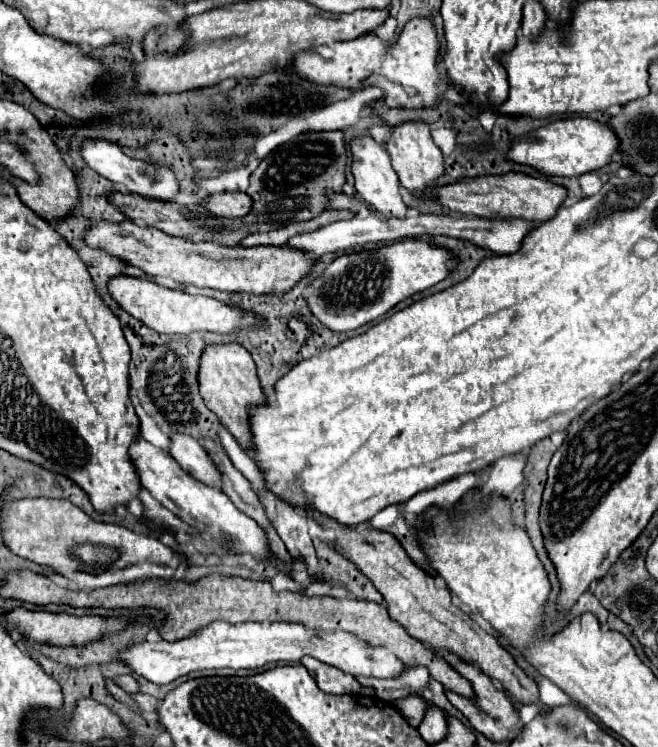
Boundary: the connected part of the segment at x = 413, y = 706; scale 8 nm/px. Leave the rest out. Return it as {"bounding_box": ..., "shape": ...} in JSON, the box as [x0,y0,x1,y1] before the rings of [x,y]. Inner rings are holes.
{"bounding_box":[394,695,428,727],"shape":[[[408,695],[408,697],[400,697],[394,701],[394,707],[398,709],[398,713],[408,721],[408,725],[418,727],[424,719],[424,713],[428,709],[428,703],[424,697],[420,695]]]}

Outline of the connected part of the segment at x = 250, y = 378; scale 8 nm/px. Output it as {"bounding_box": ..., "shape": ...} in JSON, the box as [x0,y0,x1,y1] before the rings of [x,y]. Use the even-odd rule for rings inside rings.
{"bounding_box":[198,343,264,447],"shape":[[[238,343],[226,345],[208,345],[202,351],[198,365],[198,389],[210,411],[214,411],[220,423],[236,437],[242,447],[250,447],[250,431],[248,431],[248,407],[264,403],[264,393],[256,375],[254,361],[250,353]]]}

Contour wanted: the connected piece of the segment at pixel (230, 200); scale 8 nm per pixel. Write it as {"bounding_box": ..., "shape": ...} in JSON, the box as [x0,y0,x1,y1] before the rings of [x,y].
{"bounding_box":[204,191,252,219],"shape":[[[222,191],[222,193],[212,193],[206,201],[204,207],[216,217],[226,217],[226,219],[240,219],[242,215],[248,215],[252,199],[242,193],[242,191]]]}

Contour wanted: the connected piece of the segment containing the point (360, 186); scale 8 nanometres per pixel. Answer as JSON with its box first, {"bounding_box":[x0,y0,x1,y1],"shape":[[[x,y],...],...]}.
{"bounding_box":[350,135,408,219],"shape":[[[358,135],[358,137],[352,137],[352,141],[350,141],[350,153],[352,153],[352,175],[356,181],[358,195],[374,207],[374,211],[376,211],[376,215],[380,215],[380,219],[404,217],[408,207],[402,201],[400,181],[398,181],[396,171],[392,169],[390,155],[386,153],[386,149],[380,143],[376,143],[370,135]]]}

